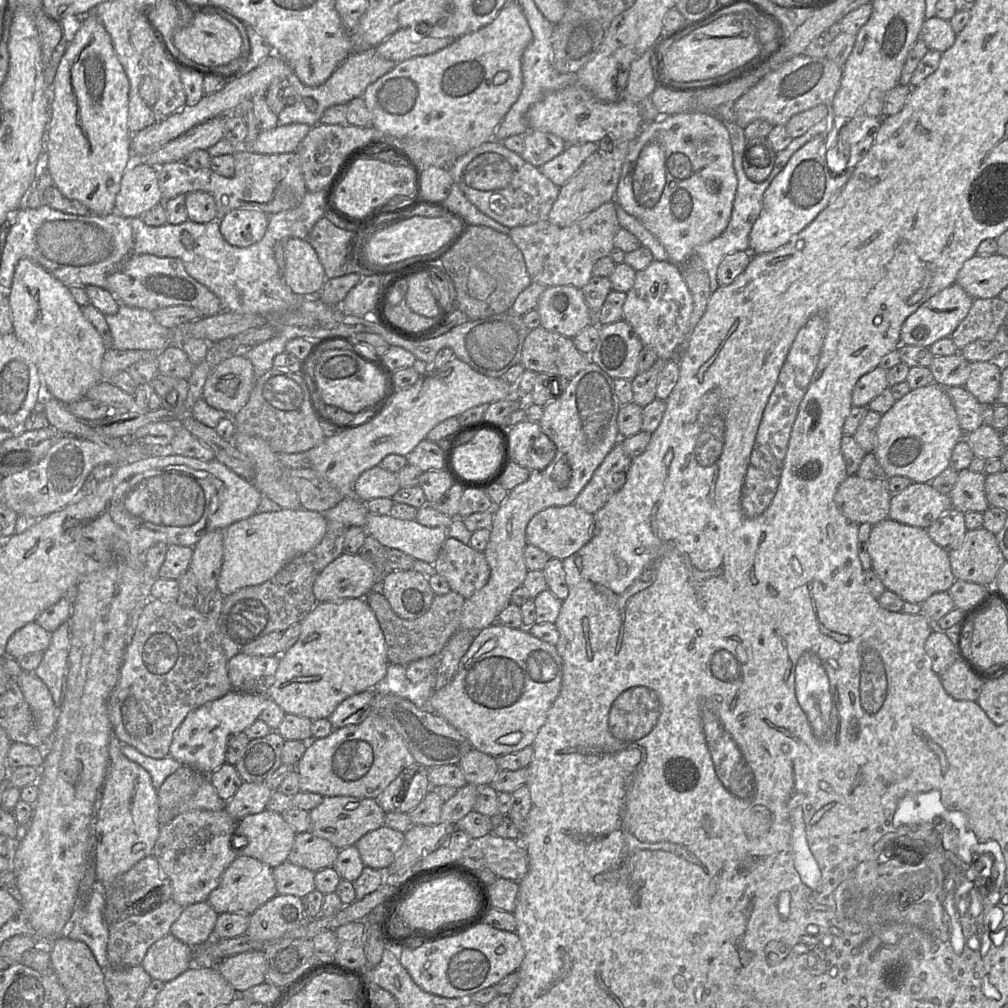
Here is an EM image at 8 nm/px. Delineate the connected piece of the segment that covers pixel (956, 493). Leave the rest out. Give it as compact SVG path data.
M970 469L958 471L954 488L949 492L952 507L962 512L984 512L989 508L985 493L984 472L974 472Z

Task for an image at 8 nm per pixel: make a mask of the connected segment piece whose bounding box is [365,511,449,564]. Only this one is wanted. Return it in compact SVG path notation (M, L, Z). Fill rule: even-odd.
M368 511L365 530L387 549L400 550L413 558L434 564L449 527L427 527L416 520L401 520L391 515Z

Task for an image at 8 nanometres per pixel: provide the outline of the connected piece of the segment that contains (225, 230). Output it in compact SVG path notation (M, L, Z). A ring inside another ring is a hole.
M236 208L220 221L220 232L229 244L249 247L264 237L268 223L269 215L260 209Z

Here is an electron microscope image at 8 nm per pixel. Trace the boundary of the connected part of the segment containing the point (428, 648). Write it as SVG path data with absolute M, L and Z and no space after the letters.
M376 588L364 599L374 611L386 642L386 653L389 663L407 666L413 661L440 654L449 639L459 629L465 598L457 592L450 591L445 595L435 595L425 614L416 619L403 619L390 606L386 597Z

